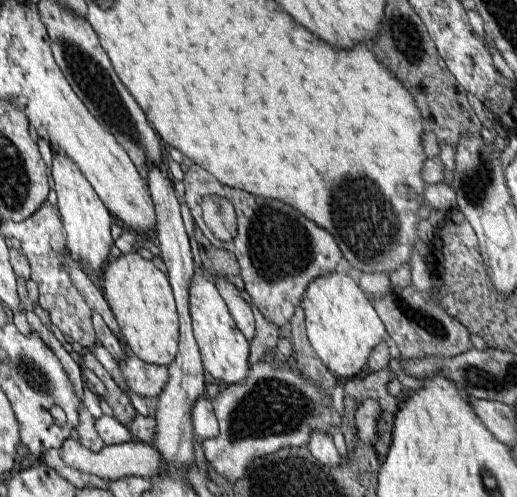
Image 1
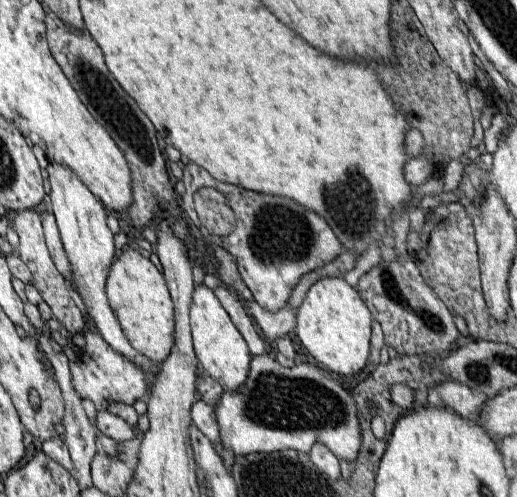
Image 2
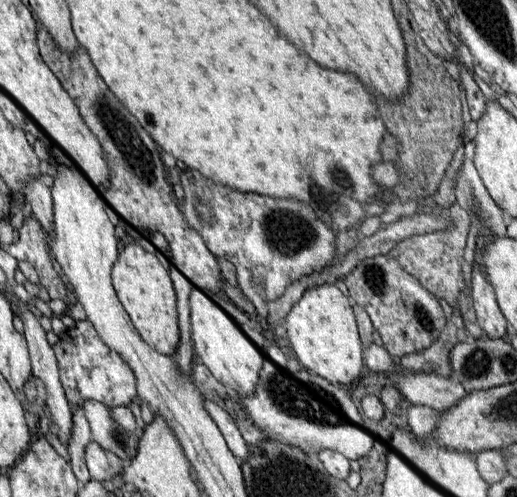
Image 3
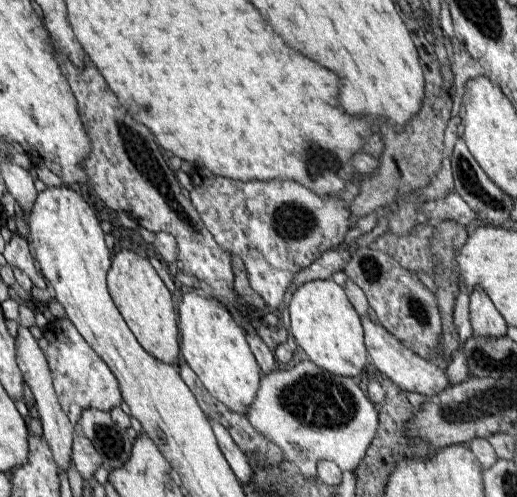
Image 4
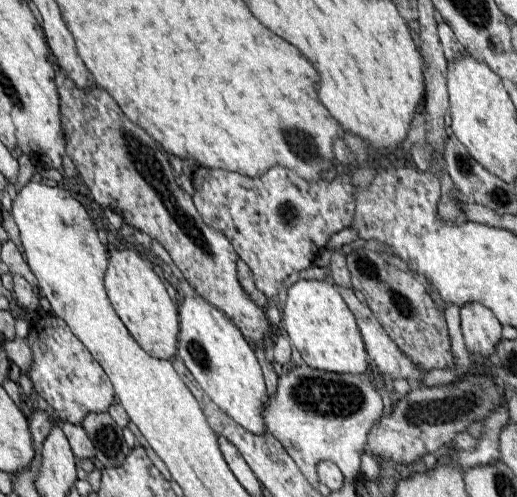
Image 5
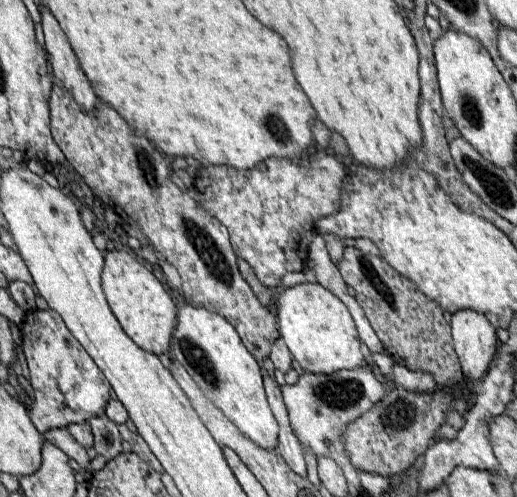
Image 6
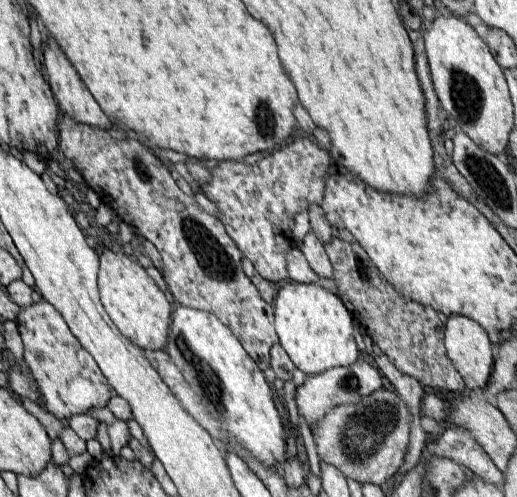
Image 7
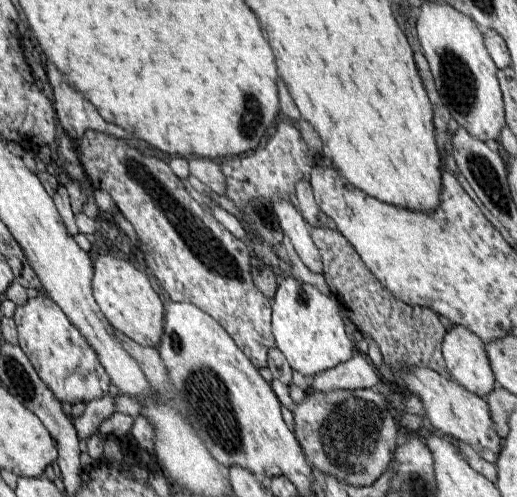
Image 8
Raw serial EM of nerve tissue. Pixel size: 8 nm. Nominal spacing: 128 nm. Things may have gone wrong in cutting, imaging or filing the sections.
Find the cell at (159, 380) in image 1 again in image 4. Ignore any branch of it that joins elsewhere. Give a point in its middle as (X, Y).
(82, 381)

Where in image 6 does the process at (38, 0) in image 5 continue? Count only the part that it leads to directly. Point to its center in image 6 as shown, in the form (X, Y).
(67, 69)

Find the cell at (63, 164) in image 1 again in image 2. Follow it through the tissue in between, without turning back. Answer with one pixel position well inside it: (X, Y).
(80, 217)

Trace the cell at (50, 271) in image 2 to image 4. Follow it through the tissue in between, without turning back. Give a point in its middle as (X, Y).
(17, 254)

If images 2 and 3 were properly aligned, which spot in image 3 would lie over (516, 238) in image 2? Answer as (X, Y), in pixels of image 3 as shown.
(512, 242)

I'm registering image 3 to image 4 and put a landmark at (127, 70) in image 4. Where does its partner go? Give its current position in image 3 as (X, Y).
(123, 75)

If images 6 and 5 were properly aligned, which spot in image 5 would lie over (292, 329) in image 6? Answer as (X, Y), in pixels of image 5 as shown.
(292, 329)

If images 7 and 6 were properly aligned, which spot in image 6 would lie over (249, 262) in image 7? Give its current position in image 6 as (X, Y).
(249, 262)

